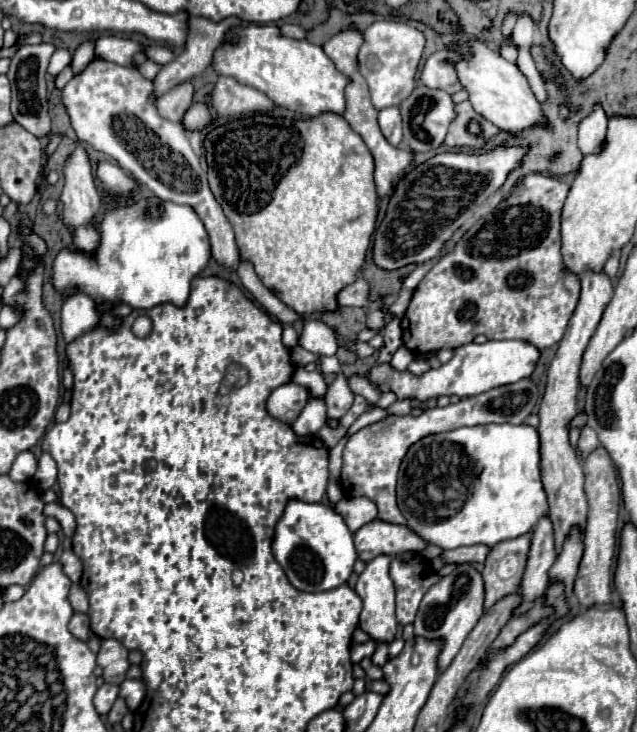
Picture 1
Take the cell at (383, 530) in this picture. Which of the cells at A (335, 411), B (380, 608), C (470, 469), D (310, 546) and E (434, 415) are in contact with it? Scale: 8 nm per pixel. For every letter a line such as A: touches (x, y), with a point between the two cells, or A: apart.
A: apart
B: touches (379, 555)
C: touches (417, 534)
D: touches (355, 546)
E: touches (390, 522)

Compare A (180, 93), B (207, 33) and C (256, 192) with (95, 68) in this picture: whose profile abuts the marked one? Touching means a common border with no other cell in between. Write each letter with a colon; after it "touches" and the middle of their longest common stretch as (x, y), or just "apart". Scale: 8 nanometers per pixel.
A: touches (163, 116)
B: touches (153, 90)
C: touches (224, 214)

